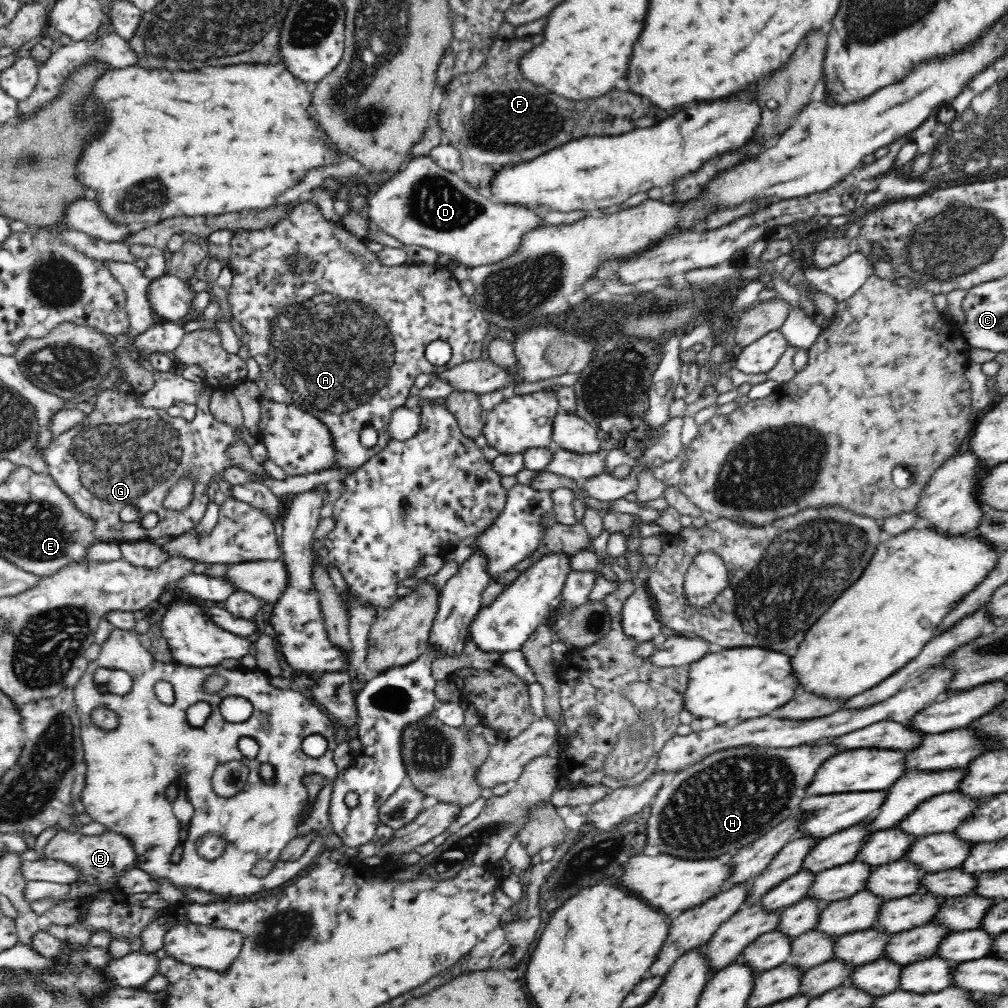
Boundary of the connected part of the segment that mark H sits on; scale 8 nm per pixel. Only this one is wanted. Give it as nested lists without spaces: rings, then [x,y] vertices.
[[[830,738],[800,744],[792,748],[759,748],[738,746],[712,752],[704,760],[692,766],[682,767],[668,784],[662,786],[651,803],[647,824],[648,844],[660,846],[662,852],[680,858],[710,858],[734,856],[740,848],[758,840],[779,826],[786,818],[794,816],[800,803],[808,796],[807,786],[824,760],[841,752]]]

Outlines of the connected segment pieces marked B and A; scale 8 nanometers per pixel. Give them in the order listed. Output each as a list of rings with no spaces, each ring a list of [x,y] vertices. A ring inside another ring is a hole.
[[[59,831],[45,846],[44,857],[60,859],[66,863],[80,867],[86,883],[106,883],[112,881],[114,875],[133,864],[137,858],[134,843],[124,834],[107,831],[100,836],[84,836],[82,833]]]
[[[307,200],[303,204],[296,201],[287,218],[276,227],[263,228],[260,231],[236,230],[235,236],[231,239],[230,247],[232,252],[228,260],[228,265],[234,272],[234,279],[232,286],[224,290],[227,295],[227,301],[231,306],[231,313],[246,329],[247,336],[249,337],[249,355],[257,362],[260,378],[266,384],[262,397],[269,398],[271,402],[289,403],[302,409],[302,412],[309,412],[310,416],[315,416],[322,424],[325,424],[327,430],[329,430],[334,449],[331,468],[334,470],[344,470],[344,472],[349,473],[353,473],[364,465],[367,460],[370,460],[372,456],[380,452],[389,443],[389,440],[392,439],[389,433],[391,412],[406,404],[406,400],[410,396],[410,390],[415,386],[414,380],[416,376],[418,374],[446,372],[446,370],[450,370],[454,366],[460,366],[462,363],[480,359],[482,339],[488,332],[488,324],[486,323],[482,307],[476,303],[474,297],[465,295],[465,292],[460,288],[460,280],[456,280],[455,274],[448,270],[446,266],[444,267],[438,262],[432,265],[385,266],[377,259],[374,252],[366,248],[364,243],[364,240],[346,231],[343,226],[325,220],[319,206],[312,201]],[[296,258],[307,258],[307,262],[312,264],[312,268],[299,272],[294,264]],[[437,341],[448,343],[450,349],[452,349],[451,359],[446,364],[440,366],[430,364],[424,356],[426,346]],[[364,428],[374,428],[376,430],[378,441],[375,446],[364,447],[364,444],[360,442],[360,434],[362,434]]]

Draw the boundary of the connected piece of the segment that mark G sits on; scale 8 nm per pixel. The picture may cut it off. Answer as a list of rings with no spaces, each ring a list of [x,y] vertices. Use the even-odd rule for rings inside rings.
[[[204,382],[199,390],[197,411],[192,420],[184,417],[172,417],[166,410],[144,408],[137,399],[137,393],[118,393],[114,383],[97,392],[96,400],[90,414],[87,414],[80,424],[66,432],[55,435],[43,452],[48,474],[56,485],[64,491],[74,506],[86,517],[92,520],[93,539],[105,543],[130,543],[134,541],[161,541],[164,538],[180,536],[188,533],[204,516],[210,500],[208,488],[216,476],[222,476],[228,468],[236,466],[230,448],[236,444],[238,429],[218,421],[209,411],[210,400],[215,387]],[[182,473],[196,475],[197,486],[194,500],[188,506],[188,518],[166,518],[168,512],[162,506],[164,495],[176,482]],[[147,512],[157,512],[157,525],[148,530],[140,528],[140,521]]]

